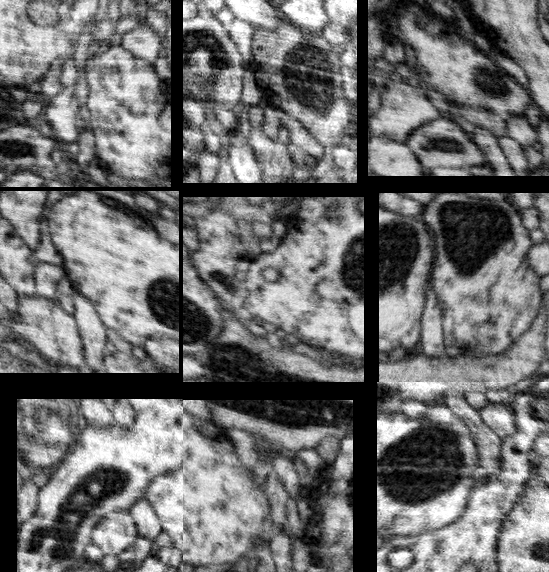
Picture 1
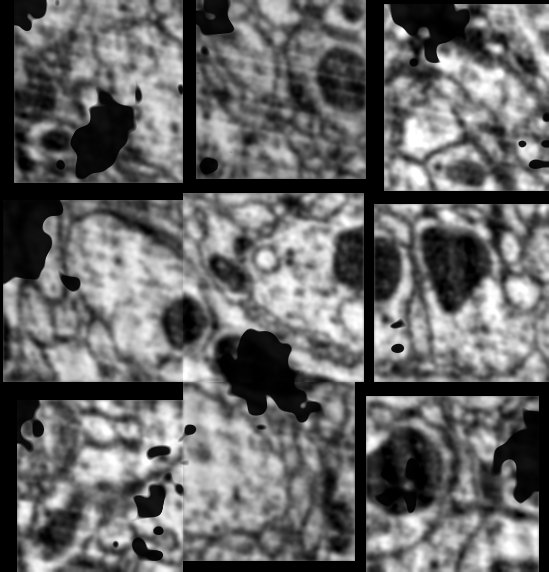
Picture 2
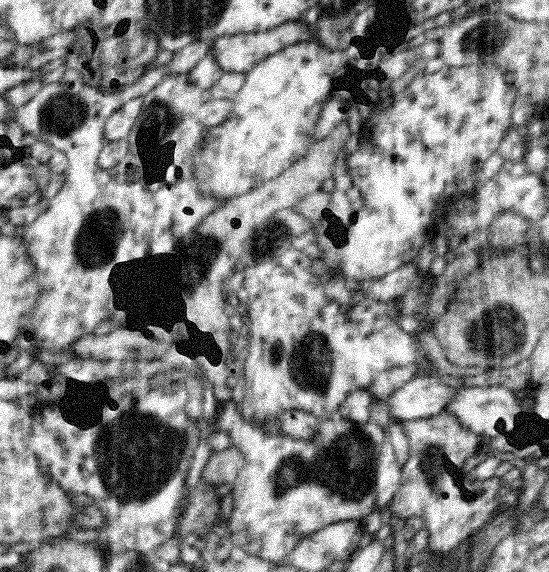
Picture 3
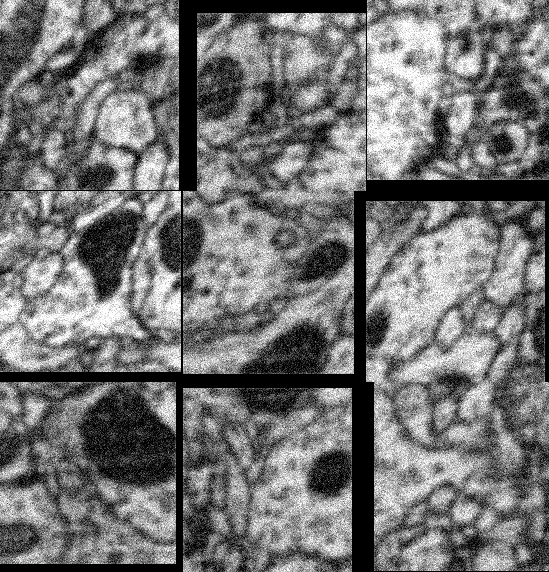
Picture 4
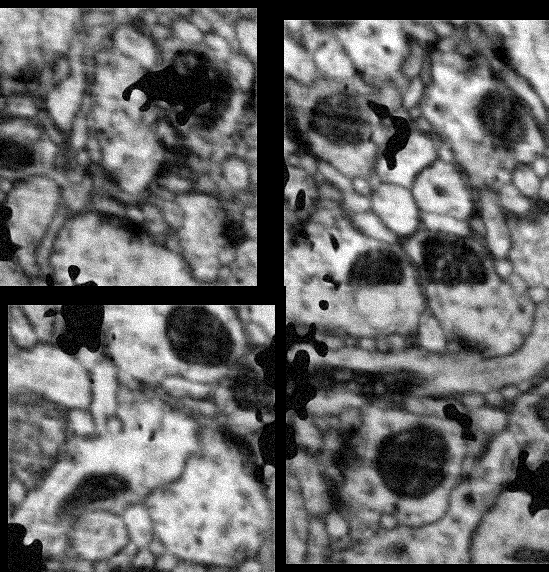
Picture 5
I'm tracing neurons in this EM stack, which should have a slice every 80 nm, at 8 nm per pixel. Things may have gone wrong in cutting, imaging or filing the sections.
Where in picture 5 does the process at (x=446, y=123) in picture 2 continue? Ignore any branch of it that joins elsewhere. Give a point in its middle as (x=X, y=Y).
(x=401, y=166)

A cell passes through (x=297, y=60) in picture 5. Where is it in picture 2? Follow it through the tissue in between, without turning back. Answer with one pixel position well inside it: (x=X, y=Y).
(x=273, y=2)

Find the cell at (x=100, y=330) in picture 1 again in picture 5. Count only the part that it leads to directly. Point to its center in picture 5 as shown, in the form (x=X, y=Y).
(x=105, y=385)

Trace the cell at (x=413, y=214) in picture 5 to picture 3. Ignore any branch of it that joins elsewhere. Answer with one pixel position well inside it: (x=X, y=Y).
(x=421, y=399)

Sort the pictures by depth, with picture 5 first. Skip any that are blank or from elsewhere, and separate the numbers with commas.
5, 1, 2, 4, 3

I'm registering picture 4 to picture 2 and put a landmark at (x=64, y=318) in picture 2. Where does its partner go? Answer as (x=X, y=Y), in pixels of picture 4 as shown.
(x=488, y=312)

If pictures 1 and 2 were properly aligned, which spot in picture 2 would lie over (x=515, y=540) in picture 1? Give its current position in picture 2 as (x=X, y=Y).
(x=471, y=564)

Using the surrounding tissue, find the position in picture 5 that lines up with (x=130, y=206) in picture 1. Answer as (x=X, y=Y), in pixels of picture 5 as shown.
(x=125, y=218)

